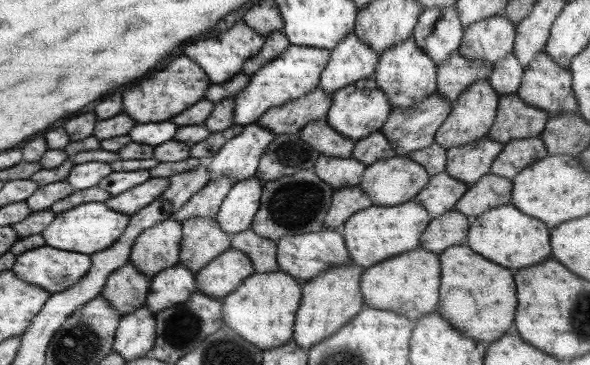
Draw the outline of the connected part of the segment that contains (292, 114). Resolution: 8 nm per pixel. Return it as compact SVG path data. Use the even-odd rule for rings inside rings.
M320 87L304 97L292 99L282 105L270 107L256 119L256 126L262 126L272 131L274 136L279 134L298 134L308 123L322 118L329 107L328 96Z

